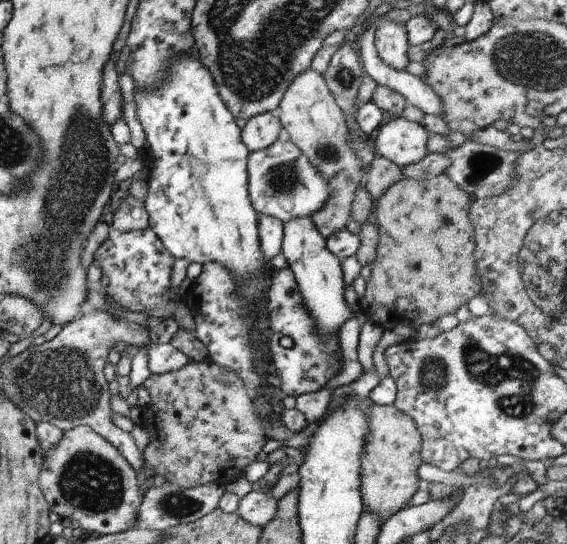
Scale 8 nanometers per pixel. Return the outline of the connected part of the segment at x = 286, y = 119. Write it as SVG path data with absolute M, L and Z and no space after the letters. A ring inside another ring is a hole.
M311 68L306 69L288 85L284 91L282 98L279 100L276 109L272 109L270 114L274 115L281 124L283 136L286 140L292 142L296 148L308 159L311 165L314 165L320 174L323 176L329 192L325 203L316 209L309 217L315 224L318 232L327 239L331 234L345 228L346 222L350 217L350 204L354 198L354 192L358 188L358 184L364 186L366 180L366 172L363 169L361 160L355 155L355 150L352 148L351 140L349 139L349 130L345 125L345 118L340 108L335 103L332 93L328 90L323 76Z

